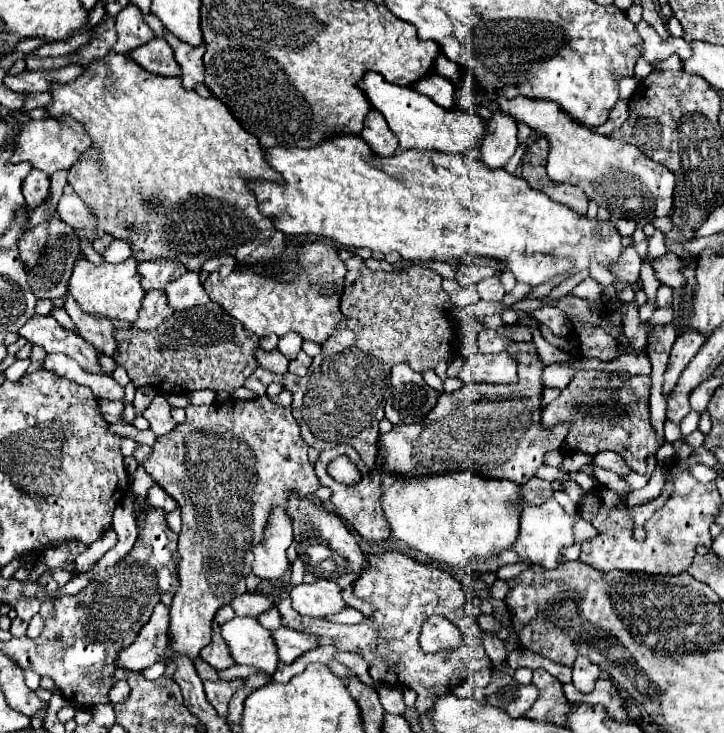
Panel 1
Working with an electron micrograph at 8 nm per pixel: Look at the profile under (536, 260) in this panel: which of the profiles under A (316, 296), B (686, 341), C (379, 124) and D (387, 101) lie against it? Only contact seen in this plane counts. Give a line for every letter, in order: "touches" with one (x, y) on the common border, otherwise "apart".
A: touches (328, 241)
B: apart
C: touches (373, 150)
D: touches (431, 149)

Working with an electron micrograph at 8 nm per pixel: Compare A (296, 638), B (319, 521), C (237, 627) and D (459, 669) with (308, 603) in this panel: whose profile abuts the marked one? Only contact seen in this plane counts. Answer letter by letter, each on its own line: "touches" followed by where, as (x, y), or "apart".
A: apart
B: touches (331, 581)
C: apart
D: touches (300, 613)

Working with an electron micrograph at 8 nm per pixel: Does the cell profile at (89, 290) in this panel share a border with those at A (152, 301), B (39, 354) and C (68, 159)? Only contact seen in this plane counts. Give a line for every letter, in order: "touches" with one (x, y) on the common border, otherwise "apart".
A: touches (138, 309)
B: apart
C: apart

